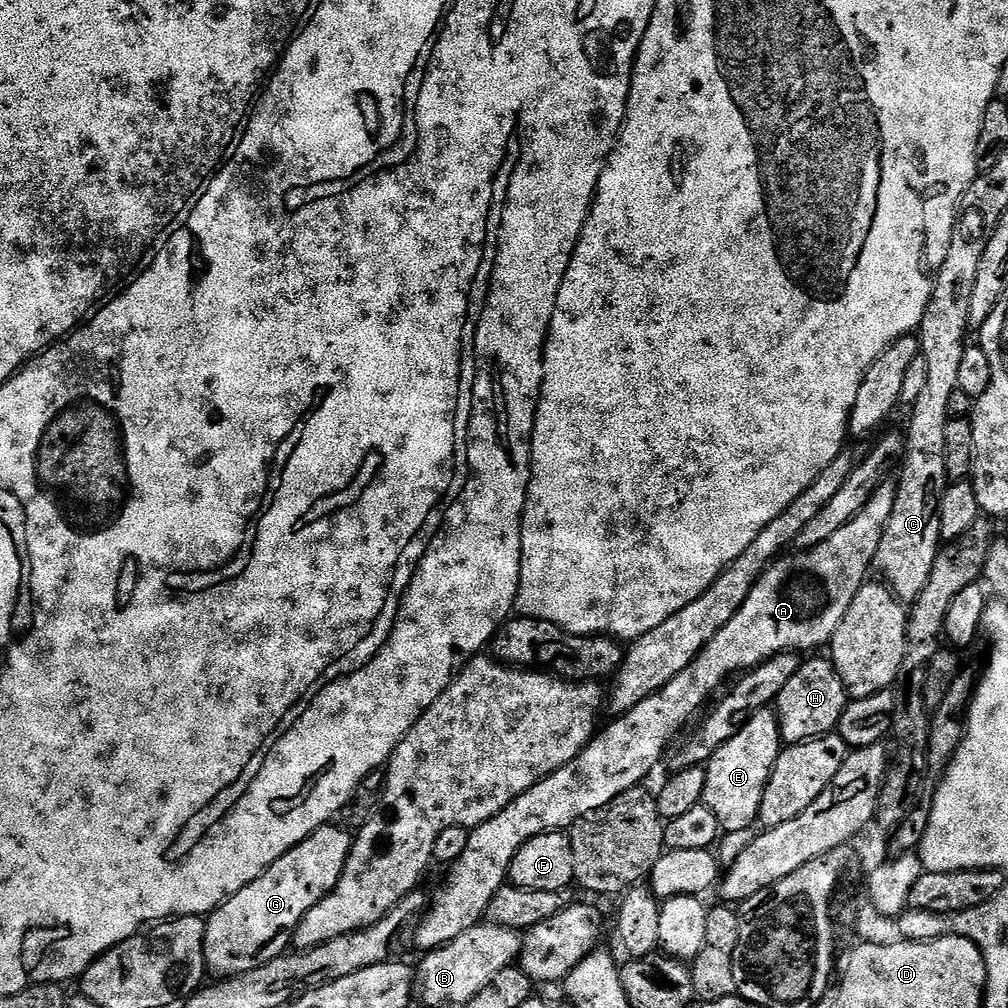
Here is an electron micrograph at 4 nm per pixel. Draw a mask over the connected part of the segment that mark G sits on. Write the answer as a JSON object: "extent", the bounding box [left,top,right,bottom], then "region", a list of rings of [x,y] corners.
{"extent":[204,822,353,977],"region":[[[329,822],[314,830],[254,882],[242,886],[238,894],[229,896],[211,912],[206,920],[204,963],[213,977],[246,974],[246,970],[254,970],[289,951],[298,922],[338,886],[352,852],[353,833],[336,826]]]}

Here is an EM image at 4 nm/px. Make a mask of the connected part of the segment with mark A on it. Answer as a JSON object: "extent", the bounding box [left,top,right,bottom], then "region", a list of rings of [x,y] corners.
{"extent":[415,478,897,950],"region":[[[885,478],[880,481],[880,484],[876,488],[875,494],[868,499],[866,506],[862,511],[854,517],[850,522],[846,522],[846,526],[842,526],[842,530],[838,530],[834,534],[830,534],[830,538],[826,538],[821,544],[813,544],[811,548],[807,550],[796,550],[793,556],[788,556],[789,554],[781,555],[779,558],[773,560],[772,564],[766,571],[760,576],[760,581],[752,587],[749,592],[749,596],[746,598],[744,605],[738,609],[733,617],[730,618],[728,624],[722,626],[716,634],[714,634],[711,641],[705,645],[699,654],[697,654],[696,659],[692,664],[686,666],[681,673],[678,673],[672,681],[667,682],[666,686],[662,686],[660,690],[654,693],[652,696],[647,697],[644,701],[638,702],[637,705],[633,706],[632,709],[625,711],[620,714],[616,721],[613,722],[609,728],[601,727],[597,731],[596,735],[593,736],[592,741],[583,748],[581,752],[566,766],[562,766],[554,774],[550,774],[545,778],[545,780],[540,780],[537,784],[530,790],[526,790],[526,794],[522,794],[514,802],[510,802],[510,806],[506,806],[506,810],[502,810],[494,818],[490,818],[484,824],[479,824],[477,828],[471,829],[468,833],[468,841],[466,842],[466,854],[462,854],[462,858],[458,858],[455,864],[451,865],[447,869],[448,877],[444,880],[444,885],[436,892],[436,897],[433,895],[431,897],[430,903],[426,911],[419,917],[418,923],[415,925],[416,928],[416,944],[423,950],[431,950],[434,948],[443,948],[444,945],[450,943],[454,938],[461,936],[466,930],[470,930],[476,924],[481,923],[488,915],[488,907],[490,906],[490,900],[494,898],[494,894],[498,894],[498,890],[503,888],[506,881],[508,880],[508,871],[510,866],[514,862],[514,854],[518,854],[518,850],[526,843],[530,838],[534,838],[538,834],[543,832],[555,832],[557,830],[568,830],[571,829],[572,825],[580,820],[586,814],[590,814],[594,810],[599,808],[605,808],[611,800],[618,798],[626,790],[637,787],[641,783],[640,780],[643,776],[648,776],[656,768],[656,763],[664,756],[664,751],[668,748],[668,743],[683,730],[688,724],[688,719],[719,690],[724,684],[724,679],[727,676],[735,677],[737,673],[741,670],[751,670],[759,667],[760,664],[771,659],[773,656],[780,654],[781,652],[788,653],[799,653],[808,654],[806,652],[810,651],[811,648],[820,648],[831,641],[832,635],[838,630],[838,626],[842,626],[842,622],[846,618],[846,610],[850,610],[850,602],[854,602],[854,594],[858,594],[860,587],[869,579],[868,568],[873,567],[874,561],[876,559],[876,551],[878,550],[878,542],[882,542],[882,534],[886,530],[886,522],[890,518],[890,510],[894,510],[894,498],[896,497],[896,485],[897,481],[891,478]]]}

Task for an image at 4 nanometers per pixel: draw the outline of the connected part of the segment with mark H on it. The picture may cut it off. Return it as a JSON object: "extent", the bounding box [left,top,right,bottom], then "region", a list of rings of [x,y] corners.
{"extent":[774,659,849,745],"region":[[[805,659],[774,701],[781,741],[785,745],[805,744],[808,740],[819,740],[835,733],[839,729],[840,719],[849,699],[848,690],[844,687],[840,675],[836,673],[831,659]]]}

